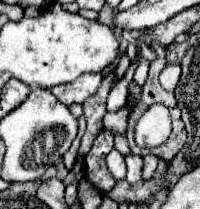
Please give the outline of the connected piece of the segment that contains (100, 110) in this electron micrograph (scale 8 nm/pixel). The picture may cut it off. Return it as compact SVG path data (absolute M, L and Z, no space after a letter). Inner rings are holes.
M111 68L111 72L105 74L103 84L99 86L99 90L83 102L83 110L85 110L83 116L85 116L85 120L87 120L87 132L85 132L83 138L81 138L81 148L79 148L79 156L81 156L81 158L89 152L89 148L93 146L93 140L95 140L97 134L103 130L105 100L107 100L107 92L111 90L113 74L115 74L115 70Z

